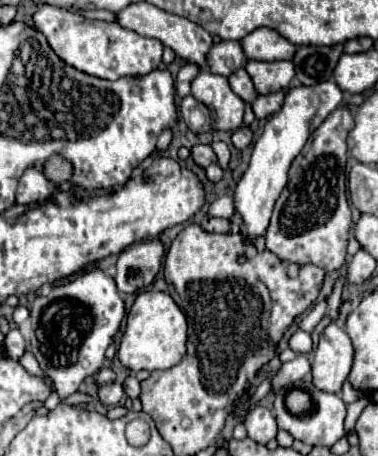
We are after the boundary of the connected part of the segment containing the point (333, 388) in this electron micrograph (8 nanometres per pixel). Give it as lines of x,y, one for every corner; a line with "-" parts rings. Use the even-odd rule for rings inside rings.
342,300
338,318
332,320
318,342
318,348
314,350
312,358
312,382
318,390
340,394
342,384
346,382
350,368
352,368
352,342
350,336
344,332
344,320
348,312
352,310
350,300

